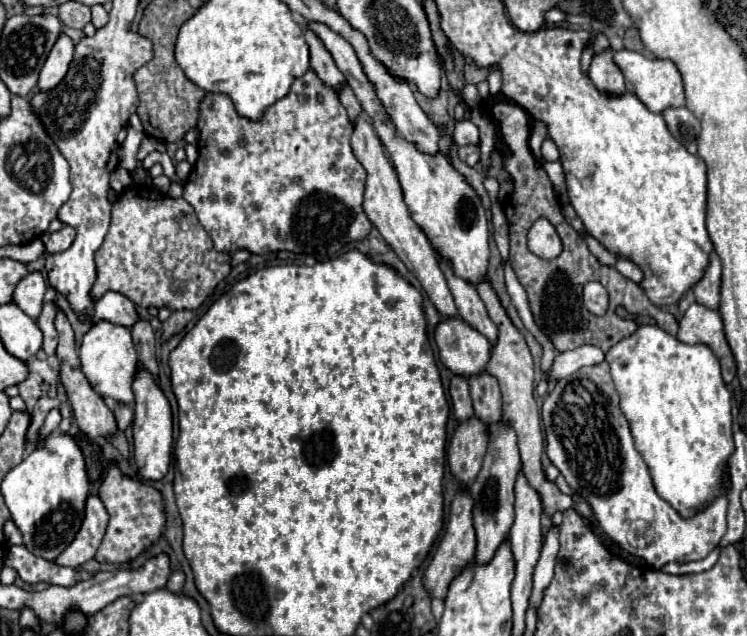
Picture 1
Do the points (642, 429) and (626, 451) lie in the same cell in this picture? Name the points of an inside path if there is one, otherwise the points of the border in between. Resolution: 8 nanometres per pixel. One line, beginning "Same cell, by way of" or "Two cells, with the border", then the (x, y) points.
Two cells, with the border (614, 383), (620, 395), (620, 408), (624, 416), (630, 421), (636, 448), (640, 451), (648, 465), (658, 496)

